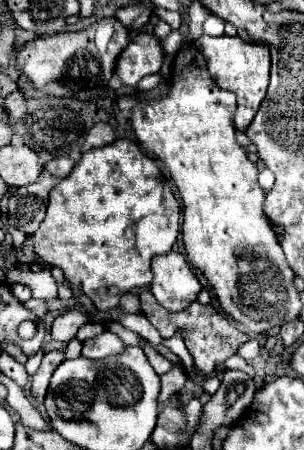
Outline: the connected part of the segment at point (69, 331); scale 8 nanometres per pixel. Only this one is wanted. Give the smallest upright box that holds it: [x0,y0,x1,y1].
[51,310,87,342]

